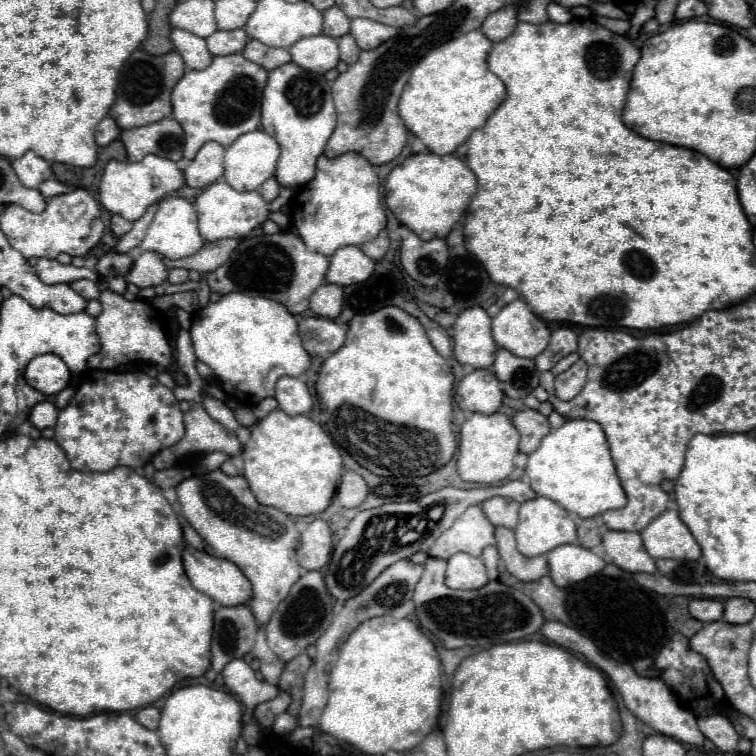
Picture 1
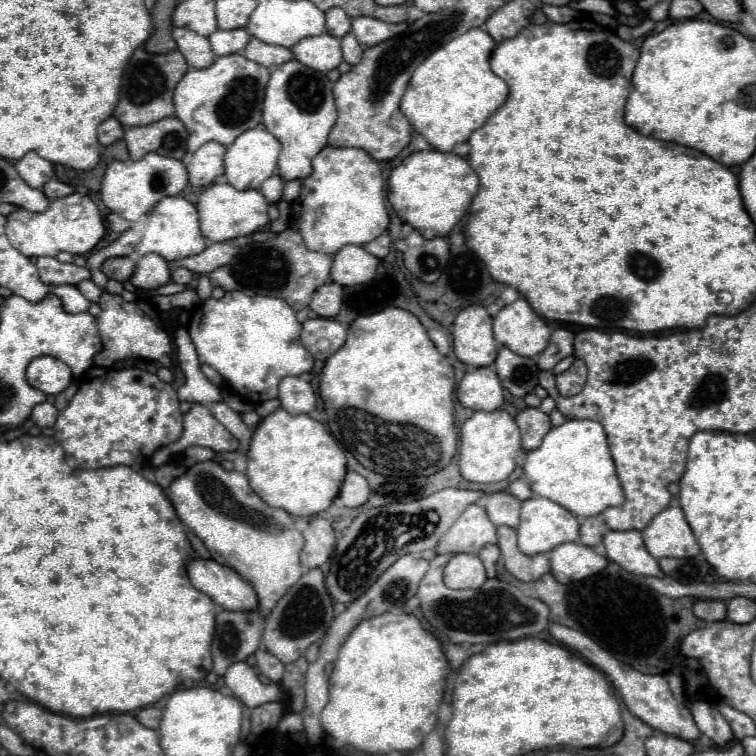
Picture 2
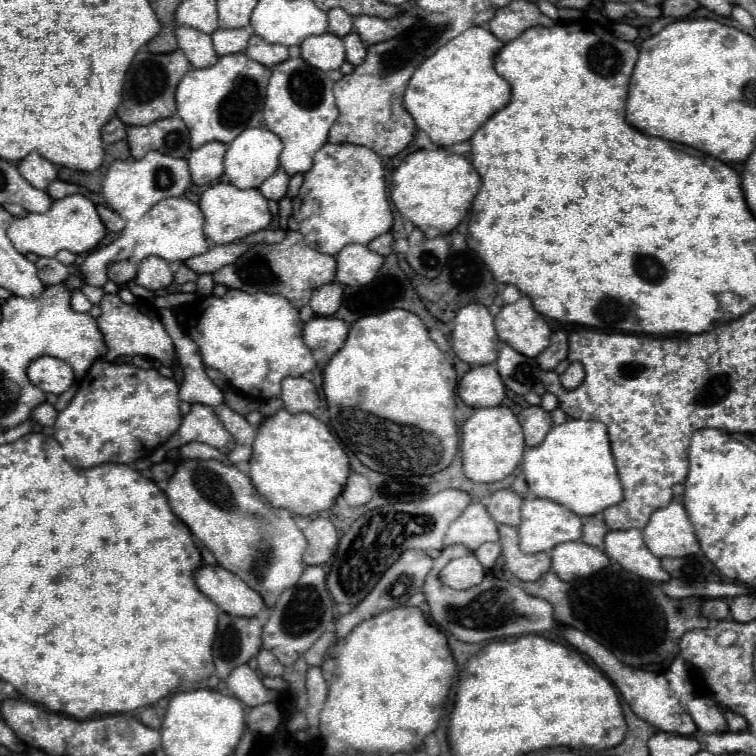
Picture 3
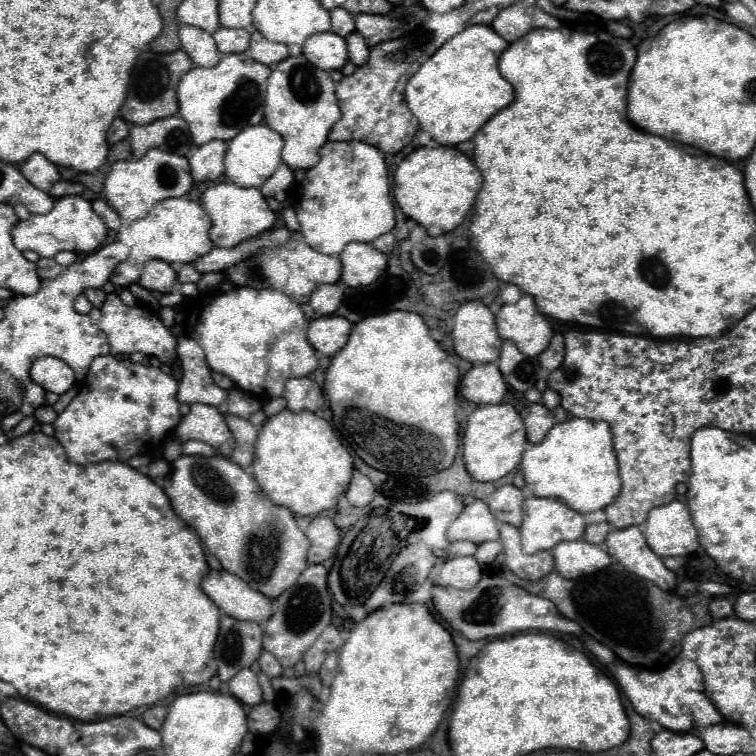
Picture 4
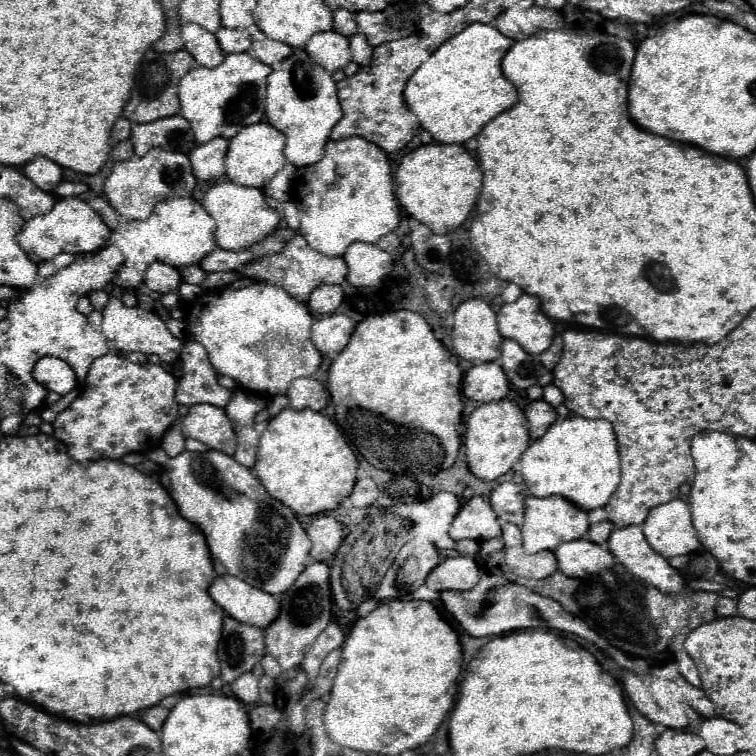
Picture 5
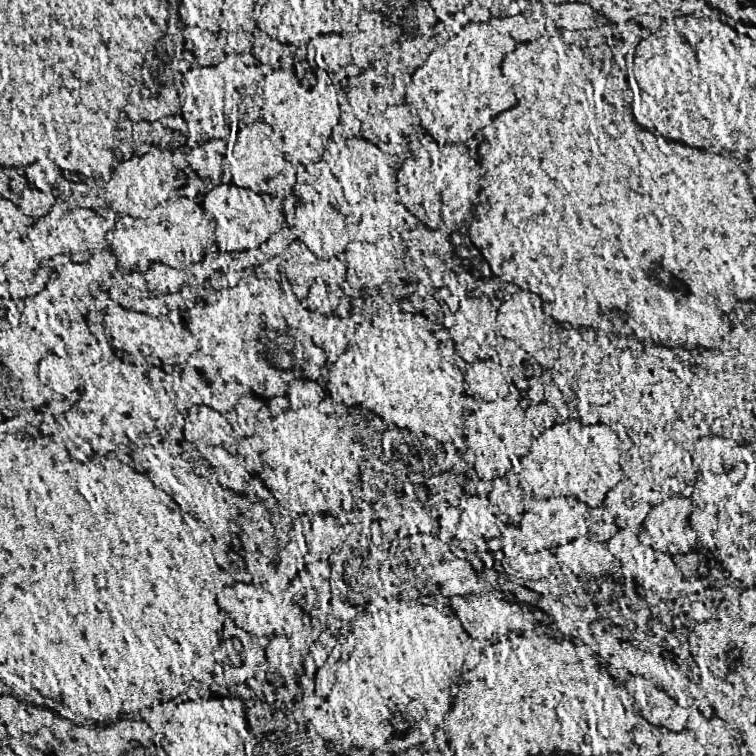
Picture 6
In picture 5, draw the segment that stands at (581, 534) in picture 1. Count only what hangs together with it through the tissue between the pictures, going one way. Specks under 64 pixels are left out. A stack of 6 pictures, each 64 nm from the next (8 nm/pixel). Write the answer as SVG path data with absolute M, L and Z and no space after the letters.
M610 522L590 524L590 526L588 526L588 534L586 534L586 538L592 540L592 542L596 542L596 544L602 544L602 542L606 542L606 538L610 536L612 528L614 528L614 526L612 526Z

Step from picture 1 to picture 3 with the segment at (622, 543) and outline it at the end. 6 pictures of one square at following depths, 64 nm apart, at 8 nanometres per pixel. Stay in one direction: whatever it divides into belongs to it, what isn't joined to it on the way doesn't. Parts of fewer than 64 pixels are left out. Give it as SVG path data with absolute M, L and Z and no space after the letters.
M610 530L606 534L606 554L614 558L624 570L652 582L668 582L670 574L662 568L660 558L656 558L644 544L642 532L630 530Z

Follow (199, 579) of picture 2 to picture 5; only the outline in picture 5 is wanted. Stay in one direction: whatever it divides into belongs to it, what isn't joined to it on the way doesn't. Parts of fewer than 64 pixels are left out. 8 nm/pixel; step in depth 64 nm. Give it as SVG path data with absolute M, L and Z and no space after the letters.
M230 574L216 576L208 588L212 600L232 618L266 628L278 614L278 600Z

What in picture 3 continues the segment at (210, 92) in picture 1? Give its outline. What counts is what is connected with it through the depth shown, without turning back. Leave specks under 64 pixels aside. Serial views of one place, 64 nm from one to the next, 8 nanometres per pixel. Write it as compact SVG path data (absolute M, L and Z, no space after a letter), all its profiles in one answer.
M244 52L220 56L210 68L190 68L176 88L178 116L188 124L190 146L200 148L212 140L230 144L246 128L260 126L270 74L270 68L250 60Z

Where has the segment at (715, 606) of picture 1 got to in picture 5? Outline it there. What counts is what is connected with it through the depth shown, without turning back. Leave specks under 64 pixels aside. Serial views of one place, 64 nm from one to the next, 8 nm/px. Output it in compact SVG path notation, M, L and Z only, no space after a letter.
M720 596L718 604L716 604L716 616L734 616L736 614L736 602L732 598Z

